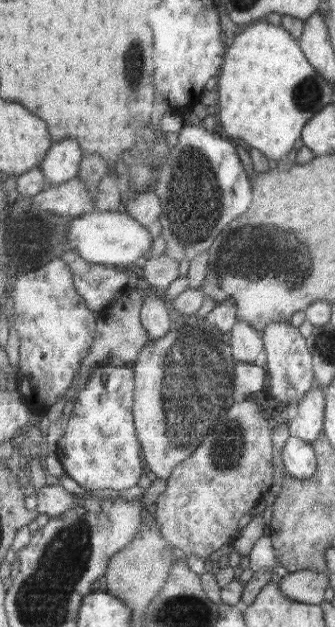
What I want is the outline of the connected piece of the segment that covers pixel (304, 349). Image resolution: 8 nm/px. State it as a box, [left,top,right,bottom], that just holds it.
[265,322,318,407]

